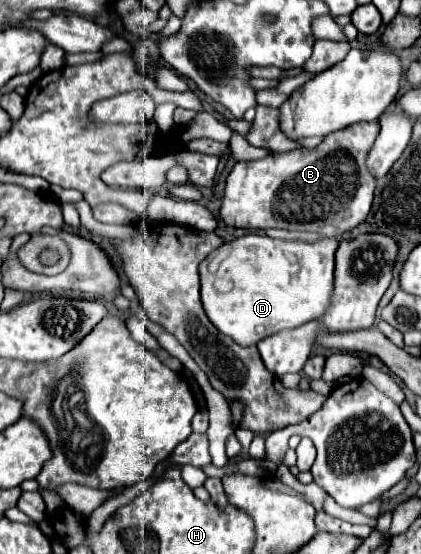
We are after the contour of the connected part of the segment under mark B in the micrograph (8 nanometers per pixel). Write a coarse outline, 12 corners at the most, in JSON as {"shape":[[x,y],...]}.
{"shape":[[377,122],[237,162],[221,220],[329,238],[359,226]]}

